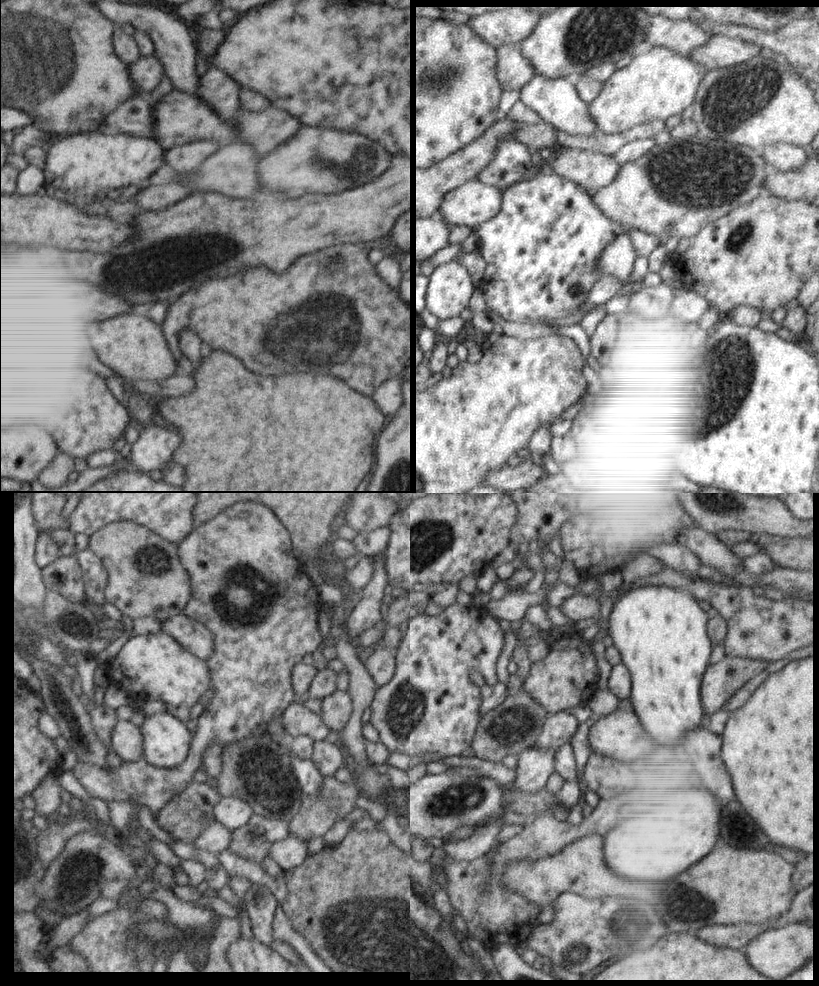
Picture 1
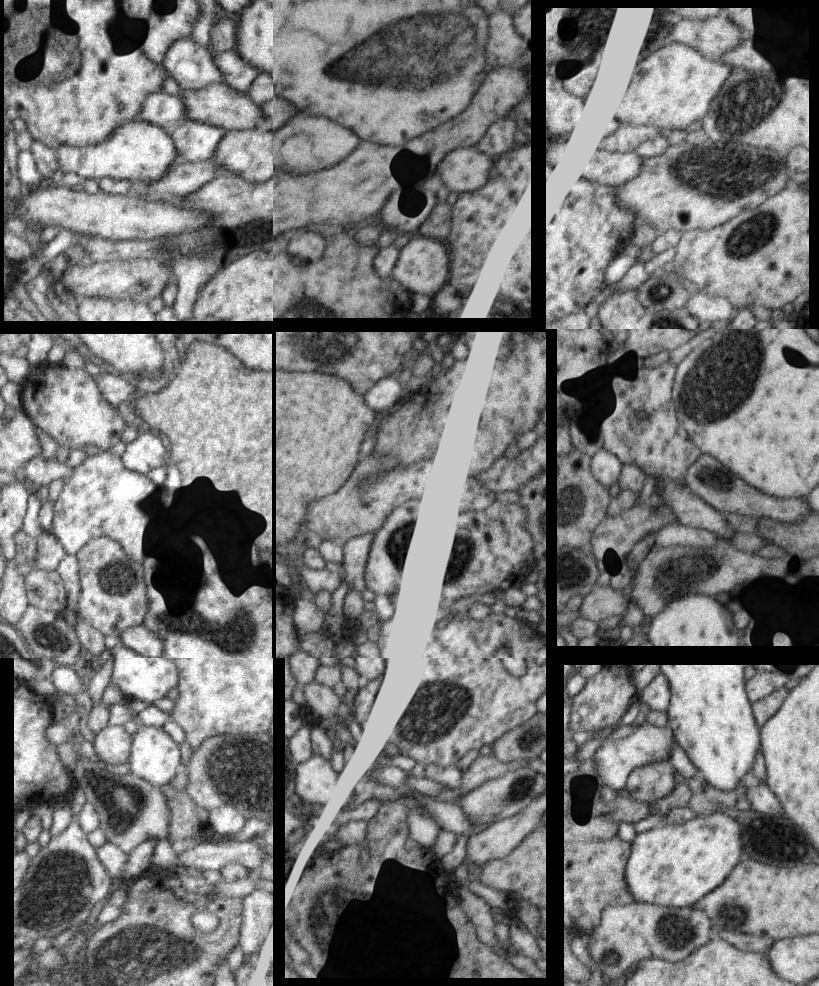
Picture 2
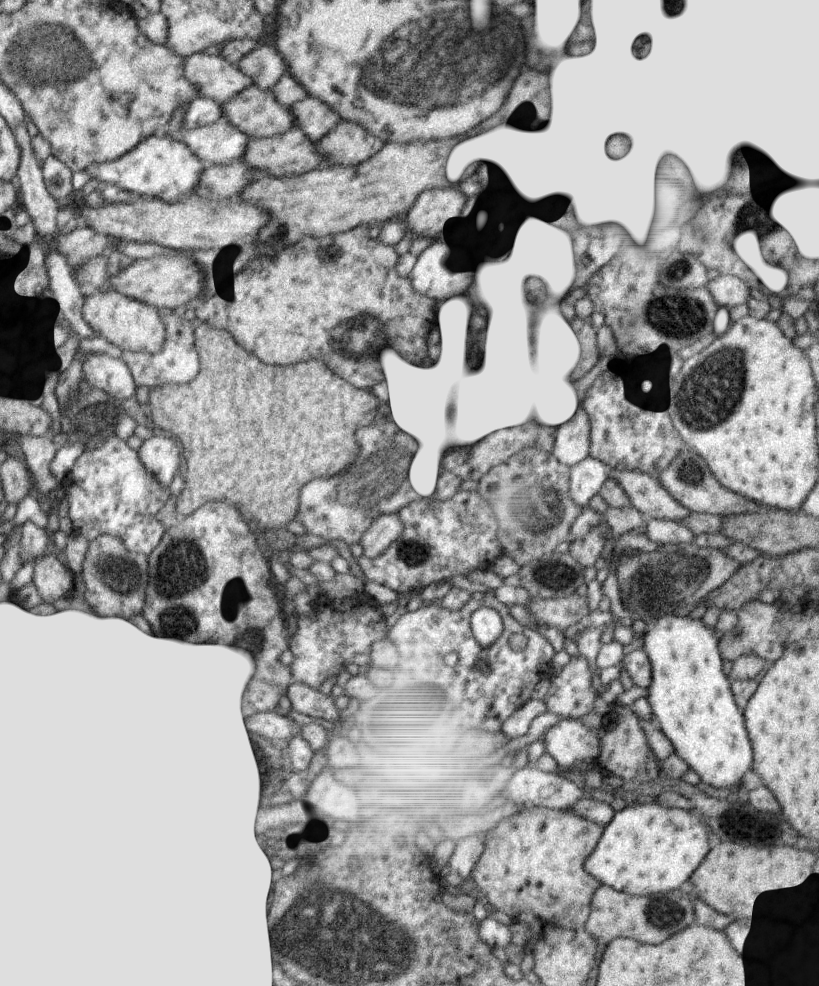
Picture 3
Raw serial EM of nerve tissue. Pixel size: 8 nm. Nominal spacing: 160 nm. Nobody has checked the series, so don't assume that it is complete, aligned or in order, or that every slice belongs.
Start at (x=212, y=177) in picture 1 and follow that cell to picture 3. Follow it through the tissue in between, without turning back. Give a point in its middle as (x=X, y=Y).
(x=289, y=154)

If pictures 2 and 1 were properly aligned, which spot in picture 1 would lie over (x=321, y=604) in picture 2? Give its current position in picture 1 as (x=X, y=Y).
(x=344, y=592)

